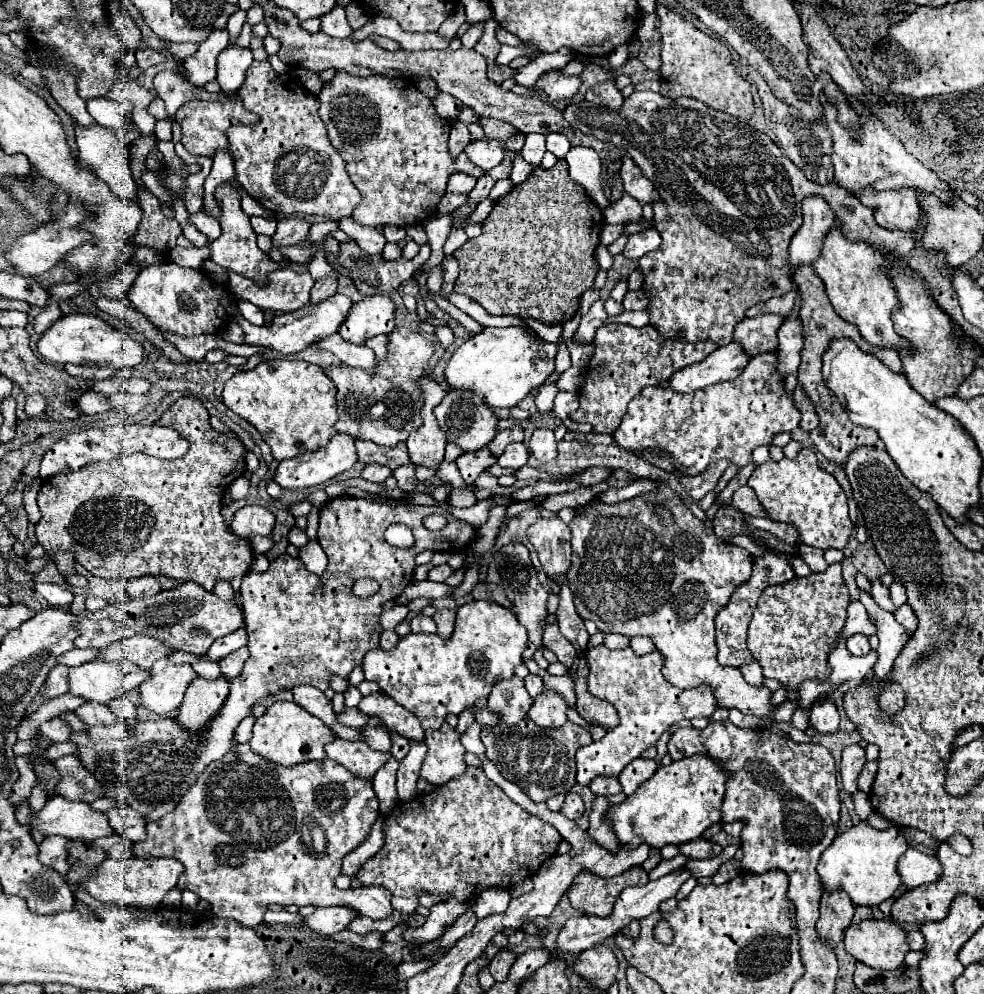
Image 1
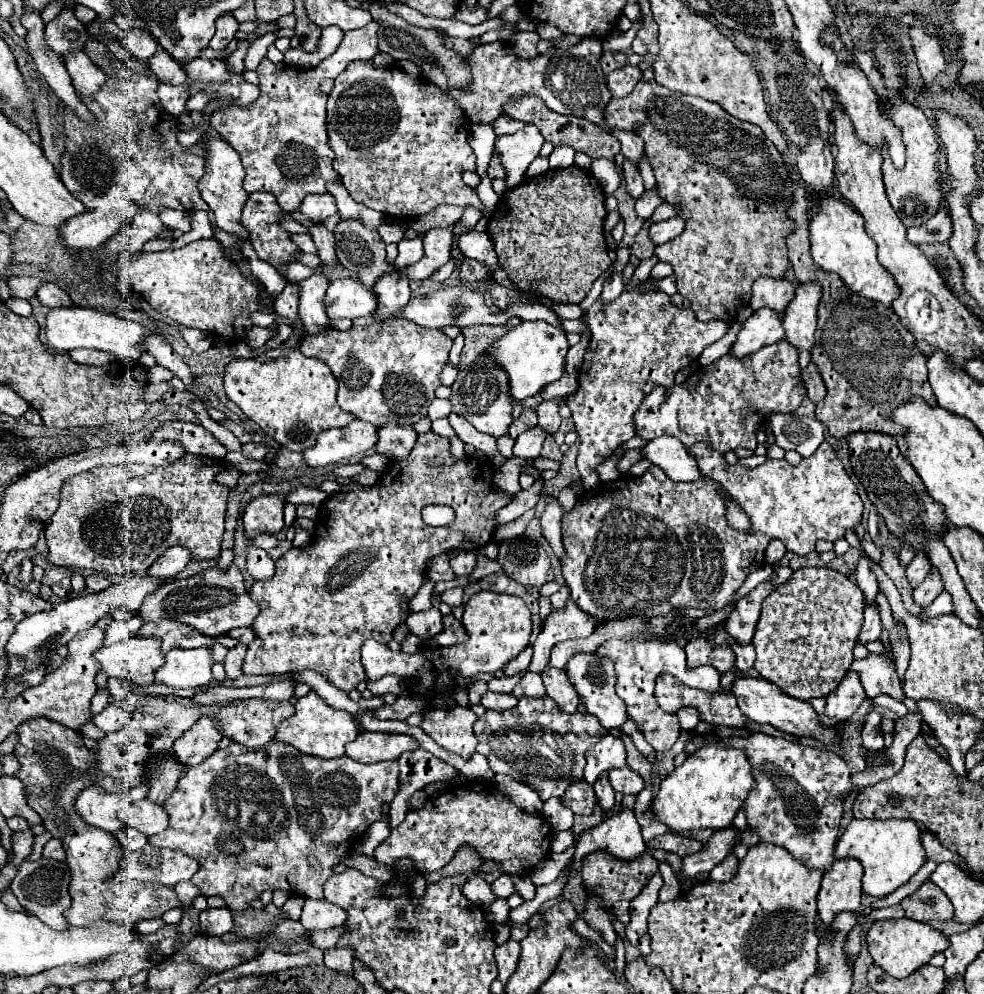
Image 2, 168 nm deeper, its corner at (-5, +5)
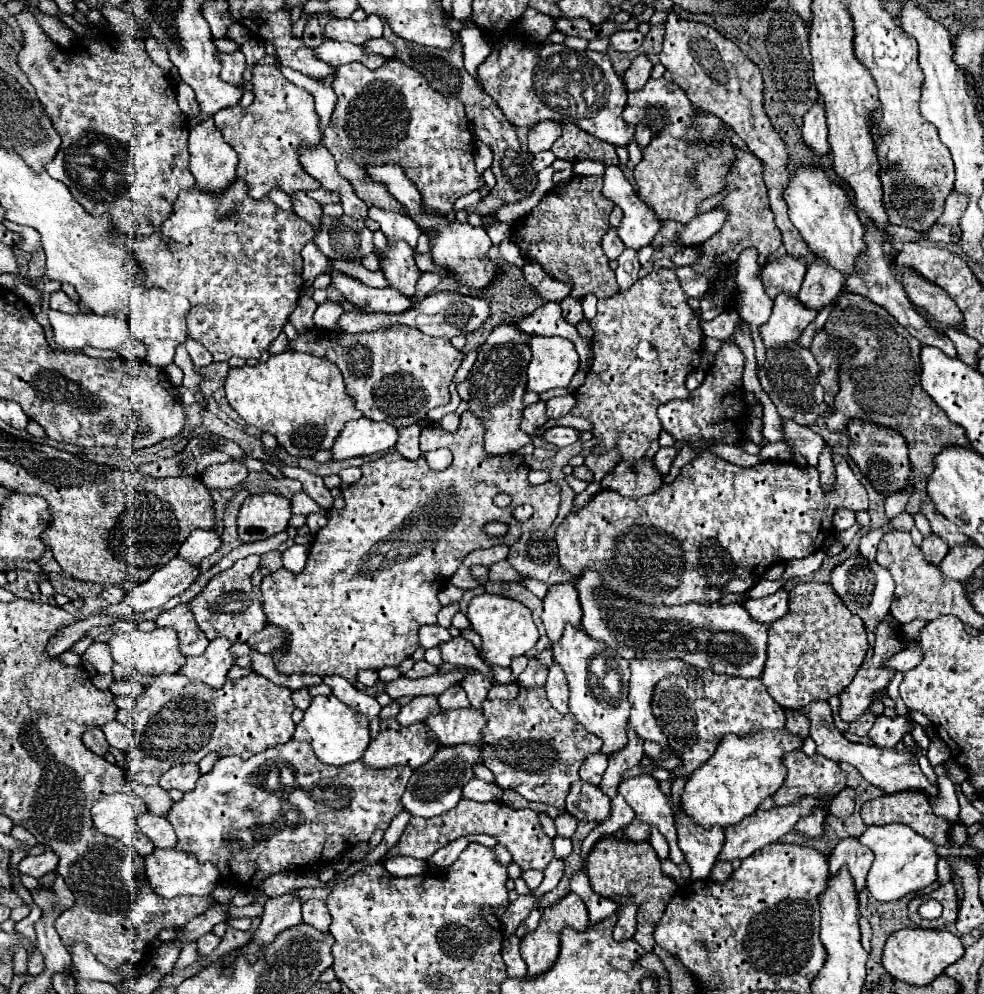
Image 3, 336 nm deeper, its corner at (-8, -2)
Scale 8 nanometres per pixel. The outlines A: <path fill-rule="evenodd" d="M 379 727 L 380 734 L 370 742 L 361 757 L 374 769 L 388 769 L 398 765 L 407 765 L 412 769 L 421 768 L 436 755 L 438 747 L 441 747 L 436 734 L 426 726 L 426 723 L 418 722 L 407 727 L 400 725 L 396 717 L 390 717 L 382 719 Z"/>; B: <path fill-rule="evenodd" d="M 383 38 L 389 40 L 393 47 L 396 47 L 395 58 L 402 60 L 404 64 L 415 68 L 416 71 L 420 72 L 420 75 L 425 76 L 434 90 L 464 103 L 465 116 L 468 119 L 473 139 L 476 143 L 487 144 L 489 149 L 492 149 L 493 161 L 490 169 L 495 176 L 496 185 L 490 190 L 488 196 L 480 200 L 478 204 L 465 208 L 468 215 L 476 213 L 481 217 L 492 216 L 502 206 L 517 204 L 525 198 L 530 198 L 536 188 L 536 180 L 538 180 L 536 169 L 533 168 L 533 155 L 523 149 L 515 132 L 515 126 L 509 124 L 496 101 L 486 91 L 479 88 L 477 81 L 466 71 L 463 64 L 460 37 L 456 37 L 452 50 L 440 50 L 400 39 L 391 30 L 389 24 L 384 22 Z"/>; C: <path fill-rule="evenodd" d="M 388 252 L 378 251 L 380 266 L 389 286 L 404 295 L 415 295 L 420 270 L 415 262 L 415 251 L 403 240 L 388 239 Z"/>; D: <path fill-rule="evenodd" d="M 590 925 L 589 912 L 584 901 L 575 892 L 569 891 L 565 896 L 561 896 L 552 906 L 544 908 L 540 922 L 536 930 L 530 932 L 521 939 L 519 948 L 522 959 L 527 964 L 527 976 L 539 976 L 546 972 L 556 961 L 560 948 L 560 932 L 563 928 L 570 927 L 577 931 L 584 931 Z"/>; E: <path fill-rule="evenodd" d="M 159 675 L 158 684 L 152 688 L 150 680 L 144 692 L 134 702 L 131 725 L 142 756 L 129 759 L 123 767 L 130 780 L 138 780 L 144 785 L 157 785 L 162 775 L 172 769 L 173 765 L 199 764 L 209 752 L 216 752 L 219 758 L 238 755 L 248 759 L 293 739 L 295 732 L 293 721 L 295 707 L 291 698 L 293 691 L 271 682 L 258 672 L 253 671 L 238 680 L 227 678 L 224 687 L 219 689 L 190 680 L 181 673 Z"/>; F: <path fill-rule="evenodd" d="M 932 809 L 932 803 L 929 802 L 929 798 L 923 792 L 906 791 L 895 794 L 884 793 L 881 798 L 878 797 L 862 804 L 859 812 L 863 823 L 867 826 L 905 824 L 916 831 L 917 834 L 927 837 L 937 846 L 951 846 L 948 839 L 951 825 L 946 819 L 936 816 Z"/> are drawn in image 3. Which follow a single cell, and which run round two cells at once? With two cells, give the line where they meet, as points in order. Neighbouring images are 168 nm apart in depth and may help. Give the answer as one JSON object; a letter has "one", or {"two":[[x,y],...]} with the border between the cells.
{"A":"one","B":"one","C":"one","D":"one","E":"one","F":"one"}

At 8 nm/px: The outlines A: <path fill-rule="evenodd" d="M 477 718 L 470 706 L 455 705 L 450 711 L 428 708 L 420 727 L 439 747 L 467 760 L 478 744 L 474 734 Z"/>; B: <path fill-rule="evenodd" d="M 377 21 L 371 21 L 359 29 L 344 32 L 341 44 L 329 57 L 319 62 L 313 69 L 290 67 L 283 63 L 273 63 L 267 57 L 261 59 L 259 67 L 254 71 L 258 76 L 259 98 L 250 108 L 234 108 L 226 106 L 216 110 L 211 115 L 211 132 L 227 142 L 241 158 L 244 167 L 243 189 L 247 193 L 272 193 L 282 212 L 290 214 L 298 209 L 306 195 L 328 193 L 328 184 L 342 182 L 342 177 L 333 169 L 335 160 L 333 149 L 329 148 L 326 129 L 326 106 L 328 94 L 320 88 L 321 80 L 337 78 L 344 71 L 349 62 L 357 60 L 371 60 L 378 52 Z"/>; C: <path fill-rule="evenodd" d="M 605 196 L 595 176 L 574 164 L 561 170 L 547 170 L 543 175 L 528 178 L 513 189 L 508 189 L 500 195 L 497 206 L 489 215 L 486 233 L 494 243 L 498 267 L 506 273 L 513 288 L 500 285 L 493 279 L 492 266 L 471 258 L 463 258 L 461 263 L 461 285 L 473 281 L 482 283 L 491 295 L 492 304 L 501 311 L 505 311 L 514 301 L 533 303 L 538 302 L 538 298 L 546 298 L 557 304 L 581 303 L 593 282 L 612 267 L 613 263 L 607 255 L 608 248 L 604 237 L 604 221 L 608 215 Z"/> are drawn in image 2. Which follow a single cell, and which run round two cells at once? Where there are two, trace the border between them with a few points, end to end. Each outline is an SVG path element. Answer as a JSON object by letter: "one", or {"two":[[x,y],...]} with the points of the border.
{"A":"one","B":"one","C":"one"}

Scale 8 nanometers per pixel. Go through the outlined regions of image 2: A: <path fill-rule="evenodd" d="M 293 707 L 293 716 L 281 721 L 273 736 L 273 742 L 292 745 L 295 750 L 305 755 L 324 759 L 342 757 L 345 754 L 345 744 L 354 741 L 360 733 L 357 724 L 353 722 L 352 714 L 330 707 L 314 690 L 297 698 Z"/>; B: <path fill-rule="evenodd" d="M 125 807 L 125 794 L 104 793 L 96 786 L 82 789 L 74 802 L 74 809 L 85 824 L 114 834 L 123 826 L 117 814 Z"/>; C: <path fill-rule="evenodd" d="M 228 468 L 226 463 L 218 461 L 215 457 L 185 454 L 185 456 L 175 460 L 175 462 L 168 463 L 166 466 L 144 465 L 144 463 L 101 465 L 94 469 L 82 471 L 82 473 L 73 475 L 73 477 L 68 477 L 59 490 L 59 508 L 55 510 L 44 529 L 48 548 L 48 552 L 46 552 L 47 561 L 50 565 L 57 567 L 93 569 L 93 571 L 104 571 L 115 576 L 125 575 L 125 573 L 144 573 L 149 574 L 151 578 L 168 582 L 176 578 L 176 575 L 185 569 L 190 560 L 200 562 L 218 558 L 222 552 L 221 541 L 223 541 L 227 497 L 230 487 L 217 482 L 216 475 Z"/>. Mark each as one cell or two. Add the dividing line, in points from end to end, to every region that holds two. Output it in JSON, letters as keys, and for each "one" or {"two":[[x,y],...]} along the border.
{"A":"one","B":"one","C":{"two":[[192,559],[190,552],[183,545],[174,545],[167,548],[146,569],[146,573]]}}

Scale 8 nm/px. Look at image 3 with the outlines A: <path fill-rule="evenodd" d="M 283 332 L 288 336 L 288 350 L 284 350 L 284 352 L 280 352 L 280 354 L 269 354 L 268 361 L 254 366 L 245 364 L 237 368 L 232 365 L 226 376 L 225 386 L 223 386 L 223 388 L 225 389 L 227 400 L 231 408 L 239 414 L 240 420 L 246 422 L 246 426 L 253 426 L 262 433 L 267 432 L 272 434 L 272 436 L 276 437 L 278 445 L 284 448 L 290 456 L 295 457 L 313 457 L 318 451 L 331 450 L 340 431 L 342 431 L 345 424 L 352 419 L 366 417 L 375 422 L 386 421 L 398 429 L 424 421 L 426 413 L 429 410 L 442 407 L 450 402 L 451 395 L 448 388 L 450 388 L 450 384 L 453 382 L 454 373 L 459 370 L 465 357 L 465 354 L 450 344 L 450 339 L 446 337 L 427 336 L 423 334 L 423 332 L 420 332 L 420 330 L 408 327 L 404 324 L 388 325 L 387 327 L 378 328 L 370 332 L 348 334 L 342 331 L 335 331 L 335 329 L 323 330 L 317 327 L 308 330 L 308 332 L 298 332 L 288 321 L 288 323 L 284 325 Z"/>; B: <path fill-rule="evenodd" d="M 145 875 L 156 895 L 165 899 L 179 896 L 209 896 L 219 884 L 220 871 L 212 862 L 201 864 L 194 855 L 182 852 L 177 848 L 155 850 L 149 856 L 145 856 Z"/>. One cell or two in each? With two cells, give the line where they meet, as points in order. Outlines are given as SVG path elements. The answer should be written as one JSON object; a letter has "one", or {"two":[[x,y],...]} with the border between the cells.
{"A":{"two":[[288,349],[307,352],[329,359],[341,373],[347,393],[363,416]]},"B":"one"}

